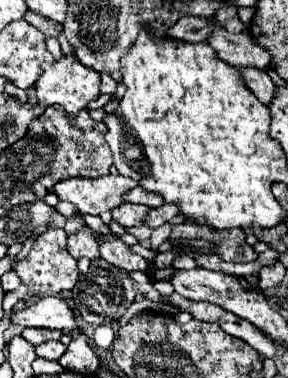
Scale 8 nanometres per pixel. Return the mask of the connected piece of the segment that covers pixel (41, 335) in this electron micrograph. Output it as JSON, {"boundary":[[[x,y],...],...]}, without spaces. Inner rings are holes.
{"boundary":[[[25,328],[23,332],[21,332],[31,344],[41,344],[41,342],[45,342],[45,340],[59,340],[61,338],[61,330],[49,330],[49,328]]]}

